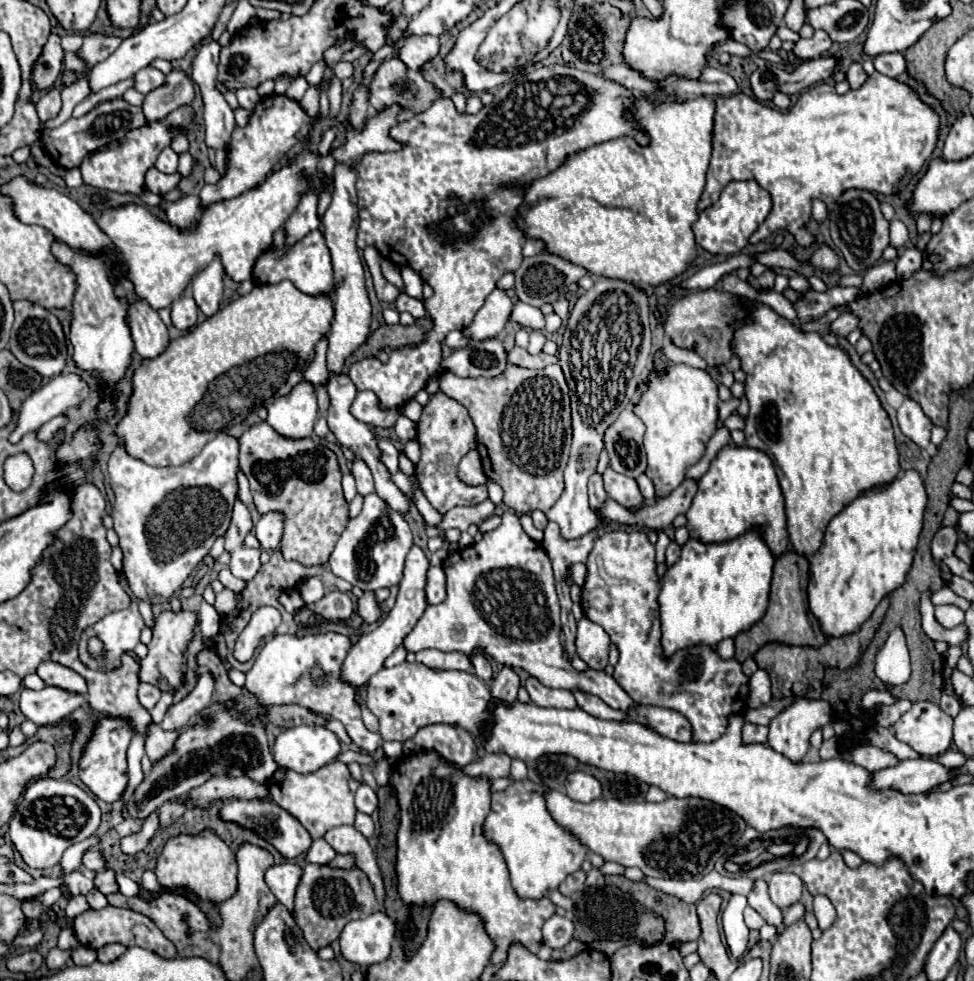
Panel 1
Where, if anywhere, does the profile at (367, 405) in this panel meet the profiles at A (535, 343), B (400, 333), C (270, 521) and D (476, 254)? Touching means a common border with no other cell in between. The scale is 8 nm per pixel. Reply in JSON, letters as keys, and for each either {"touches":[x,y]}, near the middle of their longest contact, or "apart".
{"A":"apart","B":"apart","C":"apart","D":{"touches":[377,401]}}

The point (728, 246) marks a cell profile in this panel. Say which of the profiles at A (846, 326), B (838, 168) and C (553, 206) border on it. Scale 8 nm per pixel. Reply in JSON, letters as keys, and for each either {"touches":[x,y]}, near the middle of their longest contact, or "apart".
{"A":"apart","B":{"touches":[760,187]},"C":{"touches":[692,230]}}

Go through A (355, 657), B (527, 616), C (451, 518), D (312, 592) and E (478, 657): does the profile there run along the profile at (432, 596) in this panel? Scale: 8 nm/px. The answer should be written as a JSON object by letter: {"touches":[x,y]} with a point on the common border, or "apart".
{"A":{"touches":[424,586]},"B":{"touches":[445,588]},"C":"apart","D":"apart","E":"apart"}

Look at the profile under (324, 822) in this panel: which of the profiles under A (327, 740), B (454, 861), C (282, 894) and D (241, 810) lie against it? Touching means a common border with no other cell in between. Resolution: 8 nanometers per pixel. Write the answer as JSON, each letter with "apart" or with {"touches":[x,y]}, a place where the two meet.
{"A":{"touches":[307,773]},"B":"apart","C":"apart","D":{"touches":[296,819]}}

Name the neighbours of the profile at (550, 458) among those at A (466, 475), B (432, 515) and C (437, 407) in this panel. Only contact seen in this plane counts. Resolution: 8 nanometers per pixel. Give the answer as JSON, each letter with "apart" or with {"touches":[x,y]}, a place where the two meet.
{"A":{"touches":[482,464]},"B":"apart","C":{"touches":[467,412]}}

